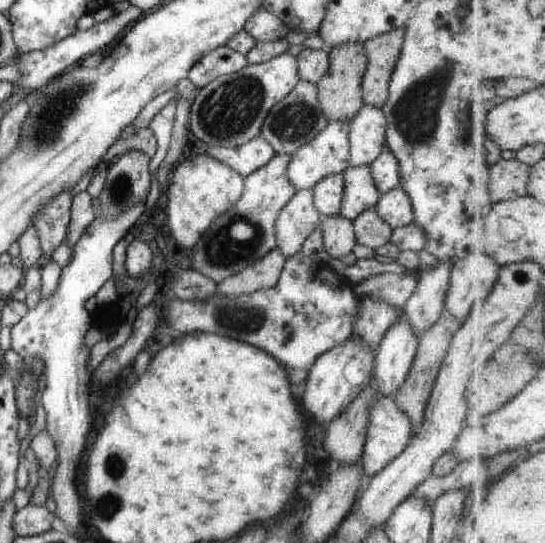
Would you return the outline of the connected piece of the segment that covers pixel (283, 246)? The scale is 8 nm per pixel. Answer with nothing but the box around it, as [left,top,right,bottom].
[275,189,322,258]

